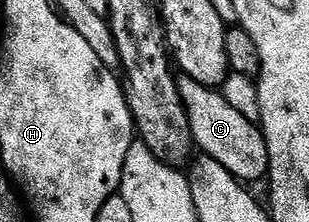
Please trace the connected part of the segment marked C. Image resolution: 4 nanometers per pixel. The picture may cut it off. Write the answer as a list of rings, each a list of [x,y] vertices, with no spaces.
[[[183,76],[179,78],[179,91],[185,112],[189,116],[189,124],[193,132],[196,147],[206,157],[217,160],[224,168],[244,184],[252,184],[258,178],[267,178],[269,168],[269,152],[263,131],[256,123],[245,120],[241,112],[236,112],[229,100],[215,88],[197,84],[197,80]]]

